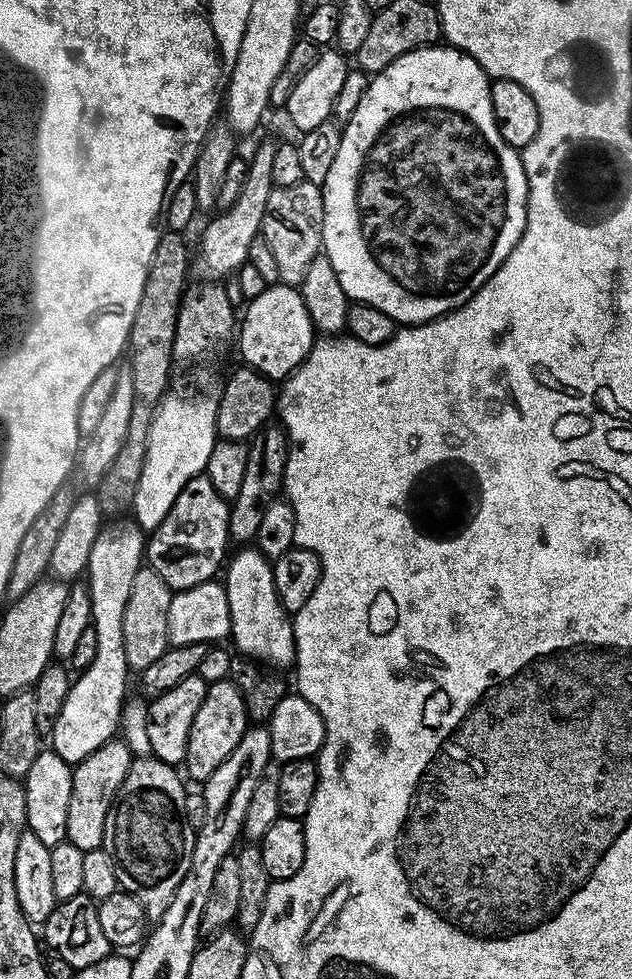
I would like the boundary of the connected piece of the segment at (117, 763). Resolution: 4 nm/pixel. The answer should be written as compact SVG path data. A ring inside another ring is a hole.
M120 738L108 740L72 769L70 810L66 814L66 838L84 853L101 847L109 831L108 815L134 757Z

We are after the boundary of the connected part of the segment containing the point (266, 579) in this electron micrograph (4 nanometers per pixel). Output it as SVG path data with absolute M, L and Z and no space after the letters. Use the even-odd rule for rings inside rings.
M244 546L237 552L240 553L233 560L231 557L227 561L228 577L222 580L226 598L230 602L231 643L236 643L237 653L245 652L248 655L245 657L261 665L284 670L287 664L289 667L296 659L296 639L292 629L293 617L282 606L274 586L272 564L255 546Z

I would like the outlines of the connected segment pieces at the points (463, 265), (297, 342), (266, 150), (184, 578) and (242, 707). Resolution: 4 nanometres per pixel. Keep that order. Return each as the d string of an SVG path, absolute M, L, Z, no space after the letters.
M440 47L415 48L412 52L402 54L402 58L390 62L390 66L369 79L368 88L362 94L362 102L358 102L358 110L354 110L354 114L343 125L334 166L330 166L330 174L326 174L326 182L322 185L322 252L330 258L330 266L334 266L338 282L342 282L342 290L346 290L349 301L374 306L374 310L390 314L390 318L394 318L400 326L425 324L427 320L436 320L464 305L500 269L502 262L506 262L510 250L514 250L522 238L528 213L526 170L520 161L520 152L511 148L502 134L498 134L494 106L490 102L492 86L488 73L459 48Z
M277 282L270 284L266 290L262 290L262 294L258 294L258 298L247 301L242 312L242 319L238 324L238 340L239 336L242 358L240 360L272 382L280 382L308 357L318 333L312 326L310 310L306 310L306 302L302 298L299 287Z
M272 142L257 146L256 153L250 156L248 177L242 186L242 194L238 196L238 202L223 209L217 220L212 220L205 226L204 241L200 244L200 260L210 275L225 278L236 273L246 263L252 237L260 230L260 220L266 210L266 198L270 198L274 187L270 173L274 171L271 165L274 163L275 149L276 144Z
M207 474L190 478L186 486L182 486L182 494L174 498L174 506L170 506L170 514L159 526L151 529L146 540L146 564L153 568L166 582L166 586L176 592L198 586L202 582L213 579L216 571L221 571L225 563L224 551L230 548L228 538L229 501L214 490L214 482L210 482Z
M231 679L219 680L209 684L206 698L202 698L202 706L198 706L198 714L194 714L194 723L190 726L190 742L186 744L186 758L182 765L183 771L188 771L189 781L203 782L230 758L234 746L242 742L242 734L250 727L246 714L246 702L238 686Z

